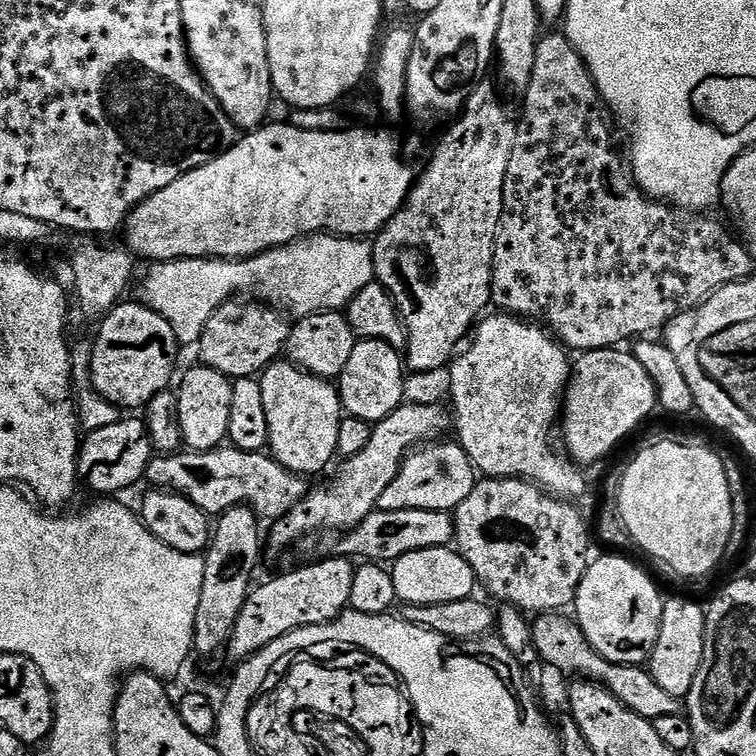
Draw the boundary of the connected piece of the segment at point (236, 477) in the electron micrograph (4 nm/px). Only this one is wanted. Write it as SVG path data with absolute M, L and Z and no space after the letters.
M231 446L210 448L207 452L181 450L153 455L148 463L146 480L153 489L176 492L209 517L219 517L226 510L247 504L264 522L282 519L310 491L310 484L303 476L286 470L267 451L247 452Z

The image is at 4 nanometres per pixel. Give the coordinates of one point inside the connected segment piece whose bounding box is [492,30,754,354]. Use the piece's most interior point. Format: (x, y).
(579, 245)

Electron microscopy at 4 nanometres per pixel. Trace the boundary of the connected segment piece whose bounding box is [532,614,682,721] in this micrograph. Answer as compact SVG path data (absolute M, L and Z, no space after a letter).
M540 614L535 617L532 624L532 633L534 642L538 646L538 654L549 669L557 668L568 676L576 676L572 678L591 680L593 684L602 685L606 690L610 690L610 694L614 694L614 698L618 698L618 702L634 710L634 714L654 721L666 714L681 711L681 701L677 697L666 694L666 690L662 690L662 686L654 682L647 667L615 664L598 655L590 646L586 634L582 634L580 625L575 619L568 617L567 620L564 614Z

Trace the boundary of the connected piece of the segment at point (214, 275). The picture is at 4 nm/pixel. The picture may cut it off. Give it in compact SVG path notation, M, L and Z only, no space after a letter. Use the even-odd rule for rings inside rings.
M313 234L292 240L289 244L280 244L268 252L260 252L239 260L227 258L201 258L198 260L169 260L151 265L148 277L144 280L140 292L142 303L150 310L162 314L170 326L174 326L174 334L181 345L195 345L199 341L206 322L228 300L237 294L247 294L257 301L263 302L277 310L283 310L293 317L309 316L315 312L335 312L347 309L350 301L356 297L358 290L376 280L372 244L364 238L351 236L333 236L331 234Z

